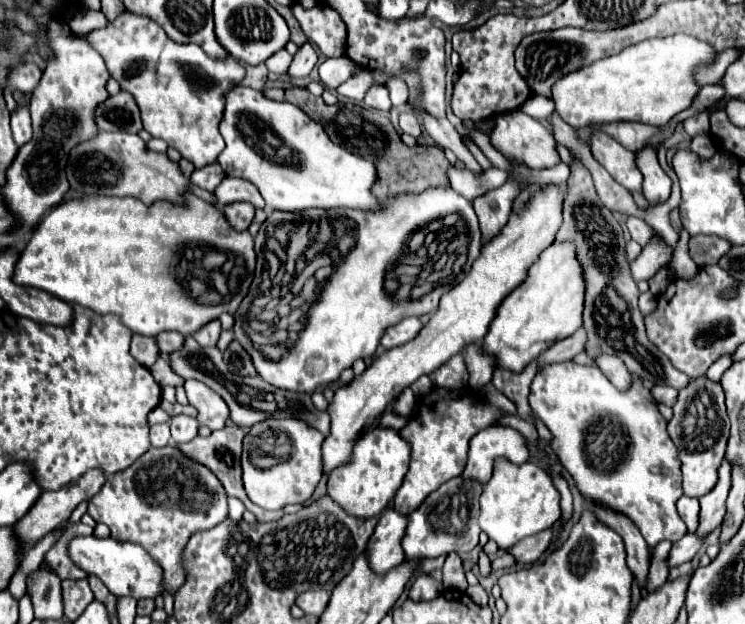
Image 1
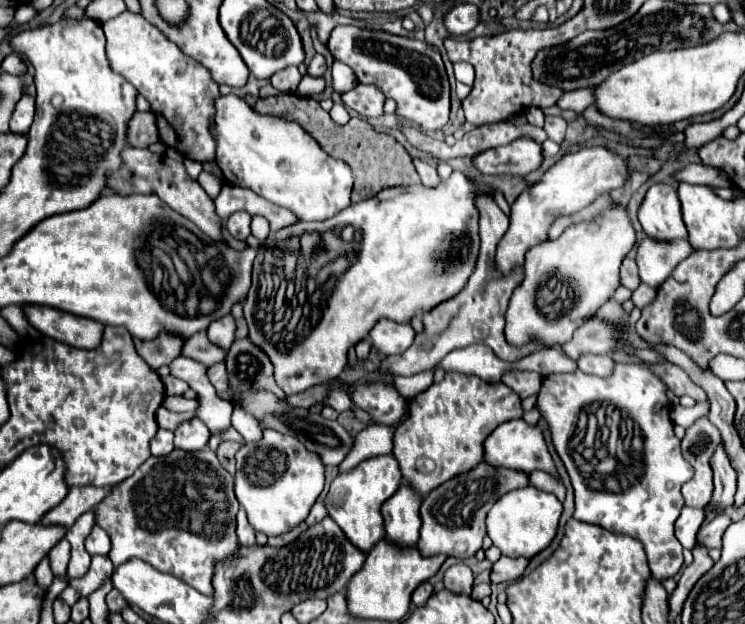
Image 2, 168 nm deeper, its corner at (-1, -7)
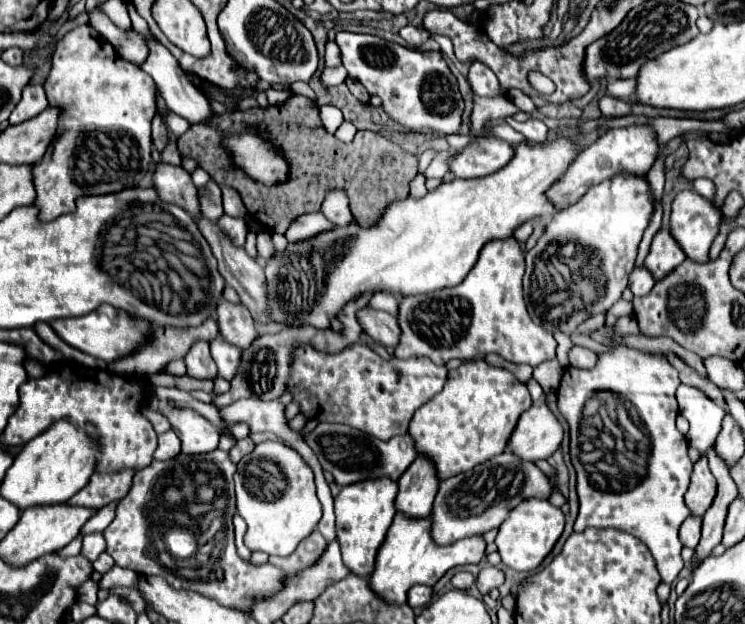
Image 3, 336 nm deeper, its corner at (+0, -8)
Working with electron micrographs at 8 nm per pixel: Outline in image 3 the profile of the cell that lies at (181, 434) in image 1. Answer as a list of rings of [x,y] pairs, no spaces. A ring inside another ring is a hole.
[[[169,405],[163,407],[161,413],[169,419],[171,429],[181,439],[183,453],[199,455],[217,449],[221,433],[199,413],[193,413],[191,409],[173,409]]]

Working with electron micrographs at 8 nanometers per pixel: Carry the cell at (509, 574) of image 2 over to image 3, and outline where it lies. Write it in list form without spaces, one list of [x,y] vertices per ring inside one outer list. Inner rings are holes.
[[[485,567],[477,575],[475,585],[477,585],[477,589],[479,589],[481,595],[489,595],[489,591],[495,589],[495,587],[499,587],[499,585],[503,585],[503,581],[505,581],[505,577],[503,577],[503,573],[497,567]]]

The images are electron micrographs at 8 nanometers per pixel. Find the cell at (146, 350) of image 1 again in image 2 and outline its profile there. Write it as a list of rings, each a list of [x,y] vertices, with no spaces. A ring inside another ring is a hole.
[[[158,336],[154,340],[136,340],[136,350],[138,354],[144,358],[144,362],[152,368],[158,370],[166,364],[170,364],[170,360],[174,360],[174,356],[178,356],[180,348],[182,348],[182,336]]]

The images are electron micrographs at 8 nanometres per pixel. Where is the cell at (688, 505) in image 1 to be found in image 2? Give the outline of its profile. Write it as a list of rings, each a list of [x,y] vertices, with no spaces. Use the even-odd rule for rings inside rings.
[[[684,506],[678,520],[676,520],[676,538],[684,548],[692,548],[696,544],[696,532],[704,522],[704,510]]]

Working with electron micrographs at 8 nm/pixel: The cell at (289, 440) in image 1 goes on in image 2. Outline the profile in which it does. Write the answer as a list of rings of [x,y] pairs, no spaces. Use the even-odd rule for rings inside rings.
[[[264,430],[258,442],[246,442],[236,454],[236,498],[240,506],[248,512],[248,520],[254,530],[264,532],[266,536],[280,536],[300,524],[316,498],[324,488],[324,464],[316,452],[310,452],[300,440],[294,436],[280,434],[276,430]]]

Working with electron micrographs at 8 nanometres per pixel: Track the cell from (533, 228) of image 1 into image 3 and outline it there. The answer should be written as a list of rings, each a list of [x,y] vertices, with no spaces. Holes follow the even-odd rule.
[[[631,125],[631,127],[609,129],[591,147],[581,151],[581,155],[571,163],[567,175],[557,185],[553,185],[553,189],[549,191],[549,199],[557,205],[559,211],[563,211],[567,205],[575,203],[575,199],[581,199],[591,185],[611,179],[621,171],[629,171],[635,175],[647,173],[653,167],[657,153],[659,153],[657,133],[649,125]]]

